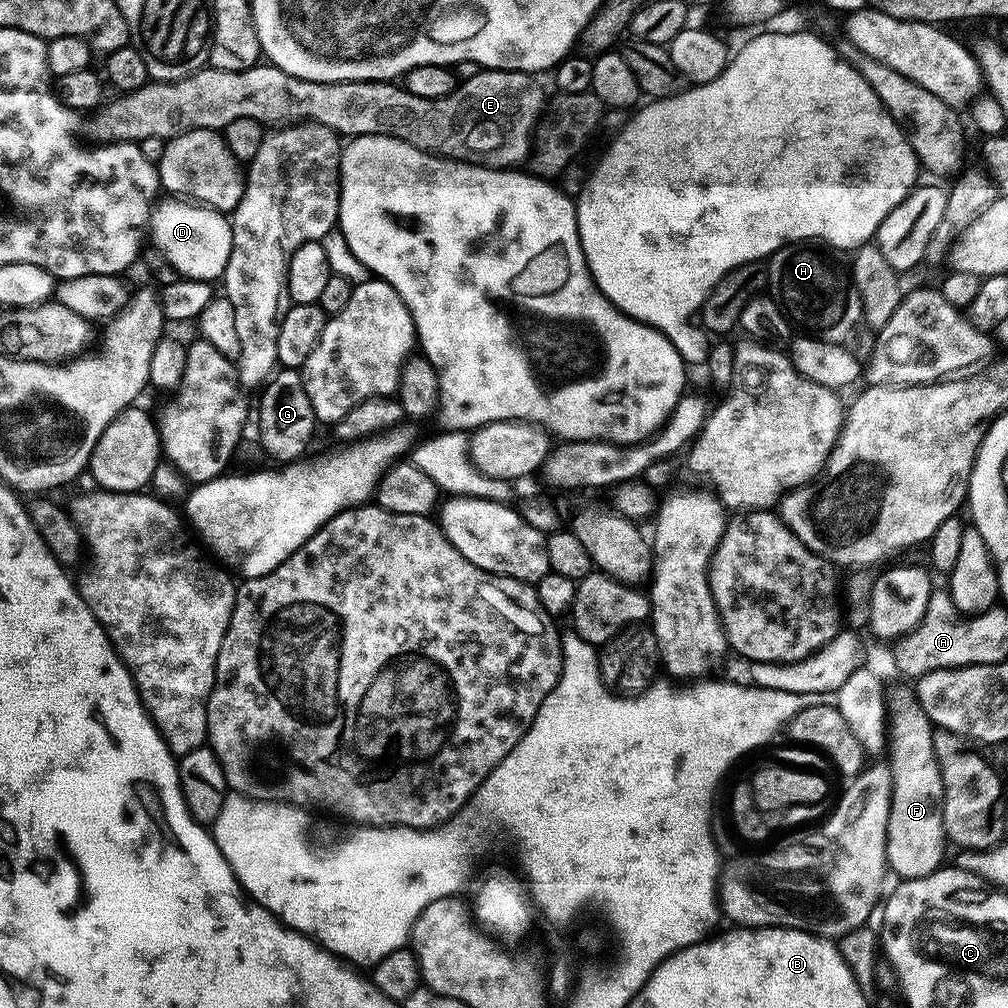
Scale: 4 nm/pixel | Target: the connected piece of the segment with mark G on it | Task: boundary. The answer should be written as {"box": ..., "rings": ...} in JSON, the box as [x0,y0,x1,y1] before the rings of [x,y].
{"box":[260,368,318,462],"rings":[[[280,368],[272,373],[260,394],[261,444],[279,462],[299,461],[318,427],[314,406],[310,406],[310,394],[306,394],[303,375],[295,368]]]}

